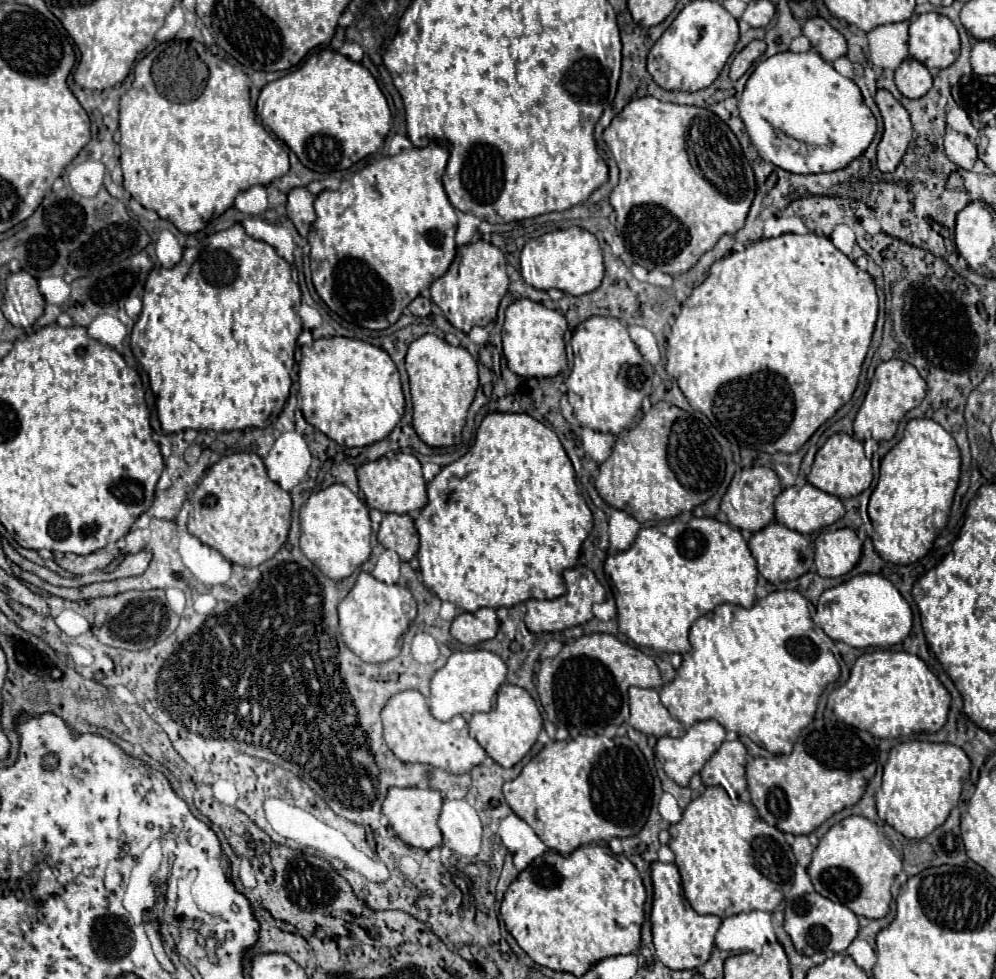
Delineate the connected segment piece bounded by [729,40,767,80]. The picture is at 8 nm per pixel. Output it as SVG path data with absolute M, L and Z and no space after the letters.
M753 40L753 42L749 42L737 56L735 56L735 60L731 62L731 70L729 70L729 76L731 76L731 80L739 80L747 70L749 70L749 66L765 52L765 42L763 40Z

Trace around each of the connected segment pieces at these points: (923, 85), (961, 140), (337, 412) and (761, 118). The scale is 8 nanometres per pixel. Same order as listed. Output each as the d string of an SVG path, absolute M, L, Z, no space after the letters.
M915 58L903 60L903 64L895 70L895 84L905 98L911 98L911 100L921 98L923 94L929 92L931 82L933 78L929 70L923 64L919 64Z
M947 128L945 132L945 154L953 164L957 164L963 170L971 170L977 162L975 144L967 136L953 132L951 128Z
M333 336L301 348L298 407L305 420L339 446L369 446L385 438L401 420L405 400L391 356L369 342Z
M815 50L801 54L781 52L759 62L759 66L745 84L739 101L739 116L759 156L793 174L819 174L841 170L853 158L865 152L877 132L875 116L865 106L857 84L851 78L837 74L833 66L825 62Z

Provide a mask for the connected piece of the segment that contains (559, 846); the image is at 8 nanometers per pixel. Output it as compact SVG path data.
M577 736L577 738L567 738L563 742L553 742L545 746L529 764L525 764L525 768L515 780L503 786L503 794L511 810L535 830L533 832L529 826L525 826L523 830L521 828L523 824L519 824L519 818L515 828L505 828L505 834L511 834L507 838L511 838L509 852L513 854L513 864L519 872L523 872L547 848L567 856L583 844L609 842L615 836L625 838L625 836L639 834L639 830L647 822L647 816L653 804L653 778L643 752L629 738Z

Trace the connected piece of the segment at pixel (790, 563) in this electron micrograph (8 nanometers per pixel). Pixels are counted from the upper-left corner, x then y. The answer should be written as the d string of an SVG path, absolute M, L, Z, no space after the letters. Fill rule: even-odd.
M771 522L763 530L755 532L749 540L749 550L753 552L753 556L757 560L759 574L765 580L769 580L771 584L795 580L795 578L803 576L805 572L809 572L809 568L813 566L813 548L811 548L809 540L803 534L791 530L783 524L777 524L777 522Z

